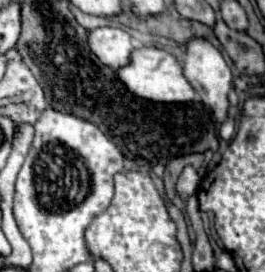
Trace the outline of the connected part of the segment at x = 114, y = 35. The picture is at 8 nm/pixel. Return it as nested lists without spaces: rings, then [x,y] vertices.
[[[98,27],[88,33],[90,51],[108,67],[118,69],[130,61],[130,35],[118,27]]]

